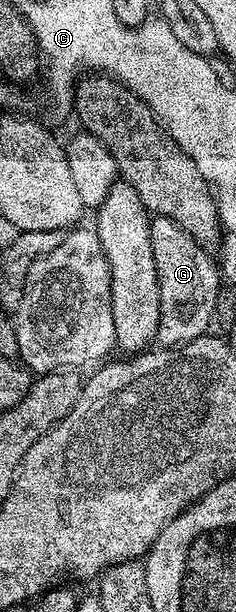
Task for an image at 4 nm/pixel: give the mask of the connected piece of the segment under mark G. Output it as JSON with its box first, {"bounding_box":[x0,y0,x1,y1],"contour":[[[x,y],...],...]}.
{"bounding_box":[151,216,220,346],"contour":[[[155,216],[151,221],[153,262],[157,262],[157,282],[161,294],[158,343],[163,346],[184,344],[208,335],[215,307],[219,304],[220,265],[216,257],[198,244],[173,218]]]}

